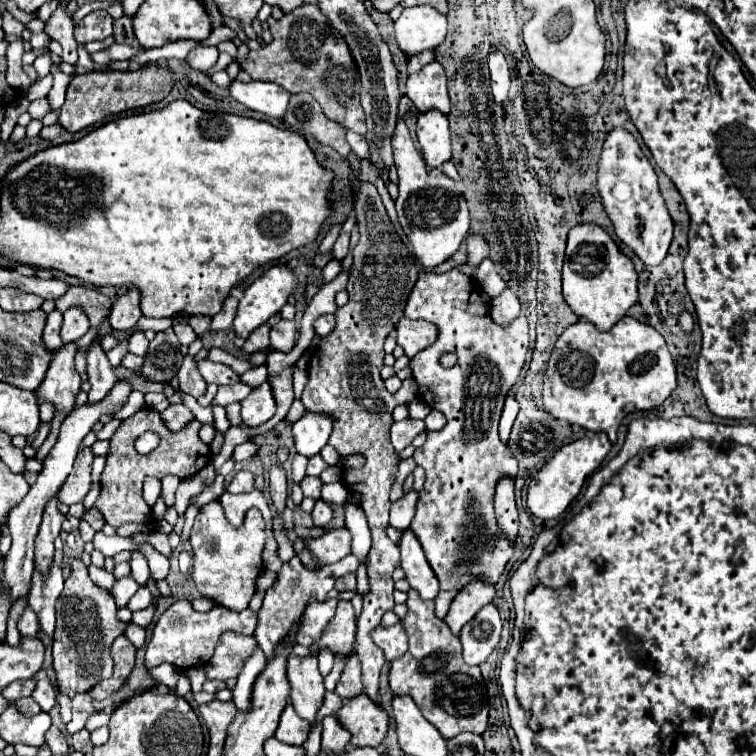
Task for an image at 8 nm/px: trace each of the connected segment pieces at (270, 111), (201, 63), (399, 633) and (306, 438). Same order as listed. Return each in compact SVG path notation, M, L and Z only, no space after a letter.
M237 78L229 86L229 94L233 100L241 102L253 112L261 112L271 118L281 118L289 104L289 92L273 82L239 82Z
M195 46L187 56L187 64L199 72L205 72L217 62L217 56L219 52L215 46Z
M399 622L389 628L379 626L379 628L375 628L375 632L371 636L373 636L373 642L385 652L385 660L399 658L407 652L407 634Z
M305 412L305 416L293 424L297 454L303 454L307 458L319 454L319 450L329 440L331 428L333 428L333 420L327 414Z

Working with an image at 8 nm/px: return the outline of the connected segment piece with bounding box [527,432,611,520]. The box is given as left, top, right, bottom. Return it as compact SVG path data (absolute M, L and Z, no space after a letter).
M599 432L593 438L575 440L571 444L565 444L561 450L557 450L555 456L529 482L527 506L533 512L533 516L541 520L551 520L561 516L565 508L571 504L571 500L581 492L587 476L591 476L601 466L609 450L611 450L611 442L605 436L605 432Z

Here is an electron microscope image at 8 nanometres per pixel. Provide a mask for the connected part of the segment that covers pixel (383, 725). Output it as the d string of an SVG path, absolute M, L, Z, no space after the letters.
M365 694L349 698L337 712L337 720L349 728L353 746L379 746L387 734L389 718L385 710L373 704Z

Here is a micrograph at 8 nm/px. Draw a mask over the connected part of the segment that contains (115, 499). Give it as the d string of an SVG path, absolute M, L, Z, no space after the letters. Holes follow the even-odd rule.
M141 408L135 416L123 420L119 424L113 438L109 440L107 464L105 464L105 470L101 474L101 494L95 502L95 508L105 516L105 522L109 526L119 528L121 524L127 524L127 522L137 522L137 524L149 522L151 510L141 496L145 476L155 476L155 478L161 480L163 476L173 474L179 480L183 480L191 474L197 474L201 468L205 468L211 462L211 450L209 450L207 444L203 444L199 440L199 428L201 428L201 422L193 420L187 428L173 434L165 428L159 412L153 410L153 408ZM143 432L155 432L161 438L159 446L145 456L137 454L137 450L133 448L133 442Z

